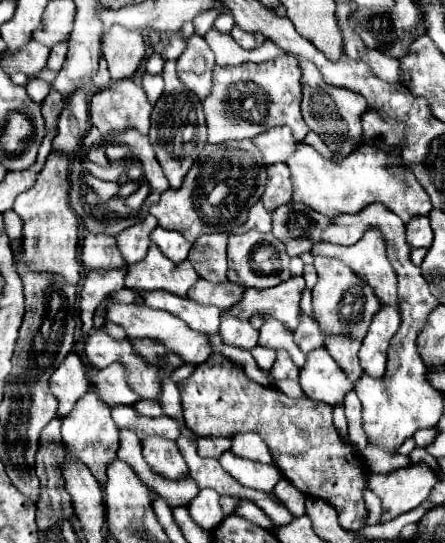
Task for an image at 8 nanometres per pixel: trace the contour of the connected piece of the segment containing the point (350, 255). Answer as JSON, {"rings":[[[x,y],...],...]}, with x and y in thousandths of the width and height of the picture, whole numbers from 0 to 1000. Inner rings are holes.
{"rings":[[[829,422],[811,444],[802,444],[789,455],[762,455],[762,451],[744,451],[744,448],[712,448],[699,459],[703,470],[730,470],[730,473],[753,473],[762,481],[771,481],[775,488],[789,492],[793,503],[802,503],[807,514],[816,514],[843,540],[856,562],[883,562],[892,569],[892,506],[879,492],[879,484],[870,481],[870,466],[865,466],[865,448],[861,436],[852,429],[852,422]]]}

